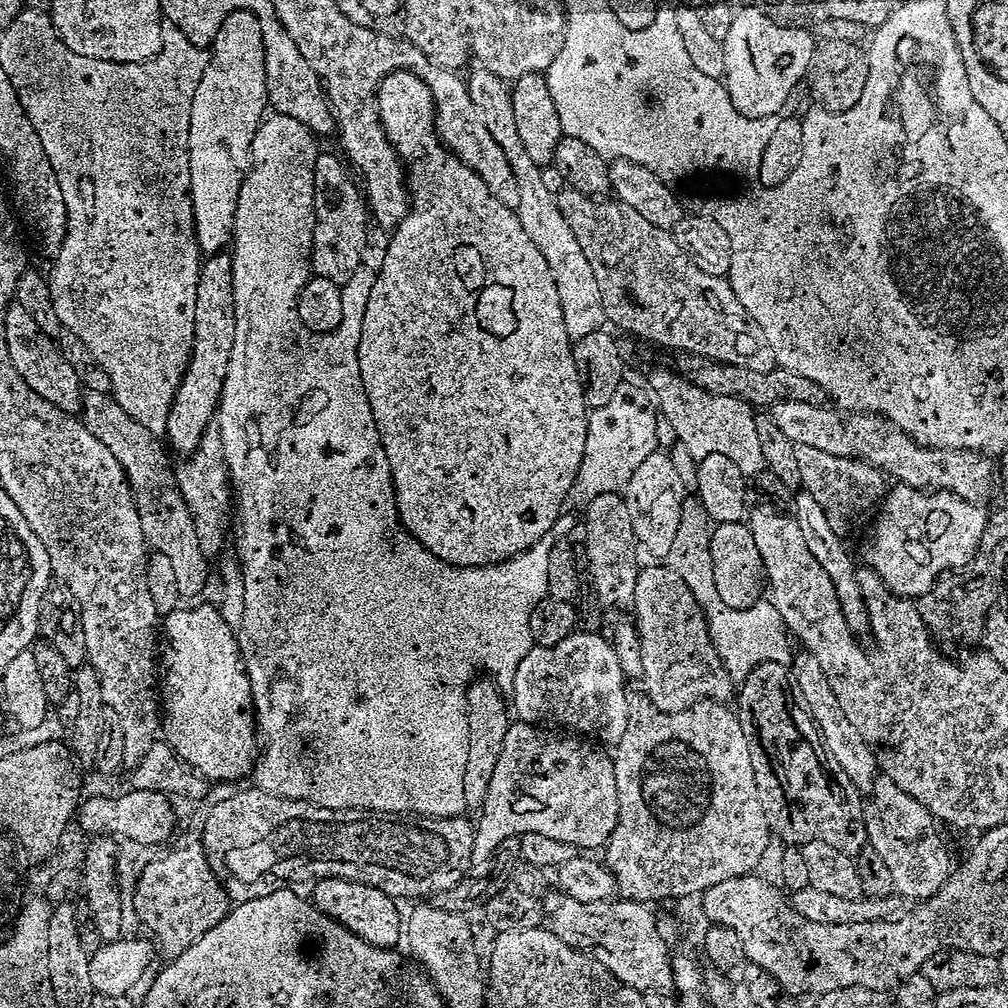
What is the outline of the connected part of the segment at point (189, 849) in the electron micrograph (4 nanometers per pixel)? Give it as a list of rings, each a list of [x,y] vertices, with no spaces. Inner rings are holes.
[[[193,842],[193,844],[180,844],[177,846],[177,848],[169,847],[167,850],[169,852],[164,852],[161,854],[160,857],[157,858],[157,860],[149,859],[147,863],[145,863],[144,867],[142,868],[140,872],[139,879],[136,881],[131,895],[130,895],[130,901],[132,901],[132,904],[134,907],[136,907],[136,916],[138,919],[141,920],[142,923],[145,924],[148,928],[153,928],[154,931],[156,931],[156,936],[158,939],[161,940],[164,944],[176,944],[175,946],[187,946],[192,943],[193,939],[195,937],[201,936],[204,931],[207,930],[207,928],[212,928],[218,923],[218,921],[226,915],[226,913],[230,910],[230,903],[228,904],[228,892],[226,889],[223,888],[222,885],[220,885],[220,880],[218,877],[215,876],[213,865],[208,863],[207,858],[204,856],[204,849],[201,847],[199,843]]]

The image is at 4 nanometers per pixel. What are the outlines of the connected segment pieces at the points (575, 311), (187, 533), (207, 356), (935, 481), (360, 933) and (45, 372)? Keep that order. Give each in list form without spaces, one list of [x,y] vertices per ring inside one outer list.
[[[476,66],[473,69],[473,72],[467,73],[466,76],[470,102],[474,102],[480,119],[490,132],[490,138],[494,138],[494,142],[506,156],[506,162],[512,171],[512,184],[514,189],[516,188],[516,217],[518,222],[522,222],[522,230],[530,234],[530,242],[534,242],[534,246],[538,246],[539,252],[542,253],[542,258],[546,258],[546,266],[550,266],[550,278],[554,278],[554,290],[558,292],[560,299],[564,329],[570,334],[595,332],[605,323],[605,319],[592,271],[570,226],[566,226],[566,218],[562,218],[562,212],[558,210],[555,195],[546,190],[546,185],[542,182],[541,165],[532,161],[532,156],[528,153],[529,145],[522,138],[518,138],[509,81],[485,68]]]
[[[97,395],[95,398],[88,399],[85,399],[82,404],[83,427],[110,450],[110,454],[124,468],[124,474],[133,489],[140,491],[141,488],[144,492],[152,492],[157,487],[156,500],[141,499],[136,506],[147,547],[157,548],[164,555],[164,560],[172,571],[173,582],[171,583],[179,595],[181,592],[184,596],[199,597],[210,575],[208,569],[210,561],[204,557],[198,547],[198,534],[194,530],[192,515],[179,491],[172,489],[171,492],[166,485],[160,484],[160,472],[156,469],[156,452],[152,449],[152,440],[148,437],[149,431],[136,420],[131,420],[111,395]]]
[[[212,254],[205,260],[208,261],[200,268],[196,293],[192,296],[192,312],[190,308],[192,357],[184,368],[180,385],[174,388],[163,421],[168,431],[168,444],[176,452],[194,451],[204,436],[204,427],[207,424],[209,427],[216,406],[220,403],[220,391],[226,374],[228,350],[225,346],[232,343],[232,257],[228,254]]]
[[[775,400],[770,406],[770,420],[776,426],[788,442],[799,446],[814,446],[814,450],[822,450],[826,454],[835,456],[847,456],[849,458],[859,457],[860,451],[868,452],[867,463],[873,469],[885,468],[899,483],[907,484],[910,488],[919,488],[921,490],[947,490],[962,500],[969,502],[984,502],[988,496],[988,464],[987,459],[981,458],[977,453],[971,450],[949,450],[946,448],[926,448],[923,444],[918,444],[914,440],[907,438],[896,438],[900,440],[876,440],[871,444],[864,440],[860,432],[855,432],[852,428],[844,425],[845,417],[832,416],[826,408],[819,408],[816,402],[794,402],[793,400]]]
[[[342,878],[317,880],[311,885],[310,899],[312,905],[346,930],[350,930],[367,944],[385,950],[396,946],[402,940],[402,912],[396,909],[397,901],[374,886],[350,882]]]
[[[20,306],[9,307],[6,327],[10,362],[14,370],[18,370],[22,382],[26,382],[28,389],[38,394],[38,398],[45,404],[51,404],[57,409],[72,408],[76,403],[77,407],[82,400],[80,378],[75,376],[74,370],[58,351],[57,346],[55,348],[52,345],[55,344],[53,337],[45,336],[31,316]]]

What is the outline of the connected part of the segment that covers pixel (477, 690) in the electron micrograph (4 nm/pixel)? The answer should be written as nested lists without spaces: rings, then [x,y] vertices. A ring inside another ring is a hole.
[[[476,678],[468,685],[464,697],[464,718],[468,727],[468,749],[464,770],[464,802],[469,809],[479,809],[486,794],[494,764],[498,760],[502,740],[510,723],[510,712],[506,700],[500,697],[496,687],[489,679]]]

